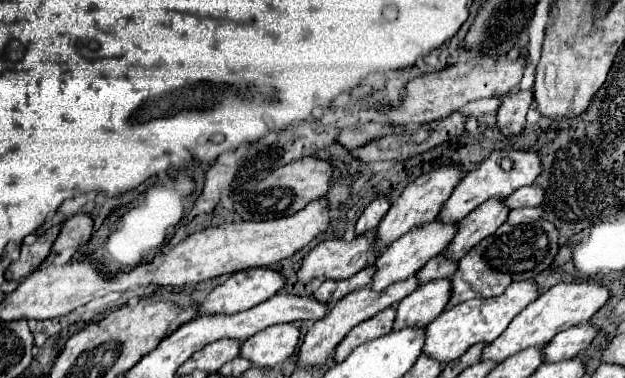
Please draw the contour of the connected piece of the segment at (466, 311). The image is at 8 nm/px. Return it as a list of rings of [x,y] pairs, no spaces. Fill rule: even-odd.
[[[513,282],[509,288],[489,300],[469,300],[453,306],[451,310],[443,310],[427,328],[425,328],[425,344],[421,348],[421,354],[439,360],[439,362],[451,362],[457,360],[469,346],[477,342],[493,342],[507,326],[509,322],[533,300],[537,298],[537,286],[529,282]]]

